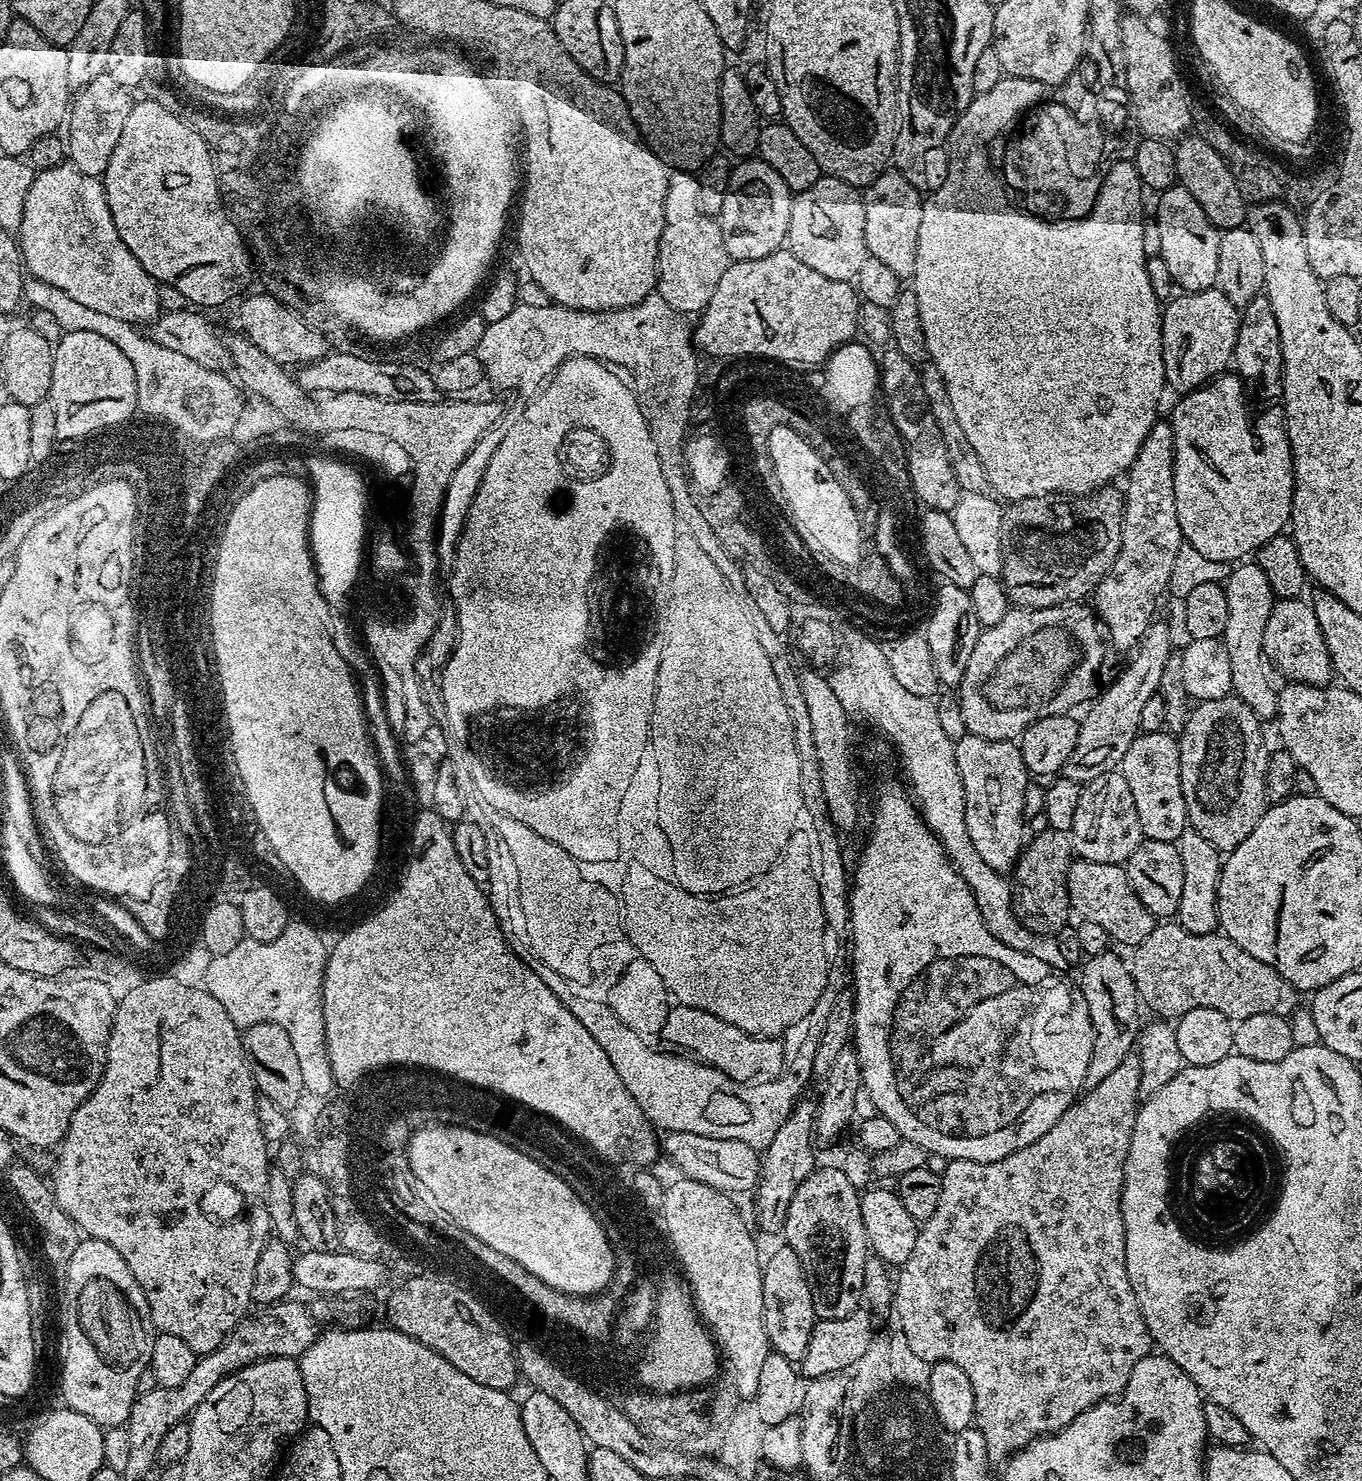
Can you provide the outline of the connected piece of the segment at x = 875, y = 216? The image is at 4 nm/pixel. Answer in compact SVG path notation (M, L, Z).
M886 170L862 192L866 210L866 246L869 256L878 258L888 269L902 278L916 274L918 262L918 229L922 227L922 210L925 197L902 173Z

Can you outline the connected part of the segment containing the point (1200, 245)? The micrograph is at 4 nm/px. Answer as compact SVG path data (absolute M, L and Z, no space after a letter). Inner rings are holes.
M1179 186L1159 193L1154 219L1162 237L1160 257L1166 262L1172 275L1172 283L1184 292L1201 292L1216 284L1218 274L1218 246L1221 229L1214 227L1210 218L1194 202L1194 194Z

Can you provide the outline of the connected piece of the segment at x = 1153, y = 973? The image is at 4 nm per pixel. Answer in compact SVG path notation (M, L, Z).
M1160 922L1157 923L1154 930L1150 930L1141 944L1135 945L1133 956L1130 956L1130 967L1132 969L1132 977L1136 983L1136 993L1139 994L1143 1007L1148 1008L1160 1018L1179 1018L1182 1014L1186 1014L1190 1010L1198 1010L1199 1008L1213 1008L1214 1010L1222 1010L1222 1014L1226 1014L1233 1022L1239 1022L1250 1018L1250 1014L1278 1014L1279 1016L1291 1017L1292 1013L1298 1007L1298 989L1291 984L1286 978L1282 978L1282 974L1278 974L1278 970L1273 964L1260 962L1258 958L1254 958L1254 954L1246 954L1246 950L1242 950L1242 946L1238 946L1228 936L1221 934L1219 931L1210 934L1194 934L1190 930L1186 930L1178 922Z

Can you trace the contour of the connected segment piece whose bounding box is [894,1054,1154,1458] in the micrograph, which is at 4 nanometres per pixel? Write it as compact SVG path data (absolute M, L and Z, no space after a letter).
M1139 1055L1127 1056L1107 1078L1102 1078L1102 1082L1098 1082L1098 1086L1088 1088L1083 1095L1064 1111L1062 1118L1058 1118L1058 1122L1054 1122L1054 1126L1050 1126L1050 1130L1046 1130L1046 1134L1042 1134L1042 1138L1030 1142L1030 1146L1022 1146L1022 1150L1014 1150L1014 1154L1006 1154L1006 1158L998 1158L998 1162L974 1162L973 1160L947 1161L943 1165L945 1168L942 1168L942 1175L940 1177L944 1189L942 1190L942 1198L938 1198L938 1210L934 1210L934 1214L930 1214L930 1218L919 1225L914 1254L899 1269L900 1281L897 1279L894 1284L894 1311L896 1310L897 1314L900 1315L899 1331L904 1334L906 1341L913 1347L915 1354L920 1355L922 1359L929 1362L949 1360L954 1362L954 1366L962 1366L962 1370L966 1370L976 1395L975 1423L982 1434L985 1435L989 1454L992 1458L998 1458L998 1456L1004 1456L1003 1458L1011 1457L1019 1452L1021 1448L1032 1443L1032 1441L1065 1428L1067 1424L1074 1422L1074 1418L1078 1418L1078 1414L1090 1410L1093 1406L1100 1404L1104 1400L1110 1400L1119 1396L1124 1391L1124 1387L1130 1382L1130 1374L1134 1370L1134 1366L1138 1362L1142 1362L1142 1358L1146 1358L1153 1351L1152 1336L1148 1332L1148 1327L1144 1321L1144 1309L1140 1307L1140 1297L1136 1295L1136 1287L1132 1285L1132 1279L1126 1270L1126 1230L1124 1229L1122 1206L1120 1205L1122 1202L1122 1190L1124 1189L1124 1167L1126 1166L1128 1151L1130 1150L1130 1138L1134 1134L1136 1113L1138 1105L1142 1100L1140 1094L1141 1082L1142 1066L1140 1065Z

